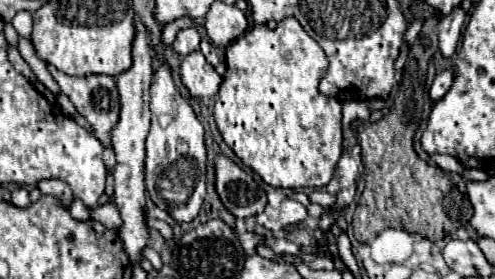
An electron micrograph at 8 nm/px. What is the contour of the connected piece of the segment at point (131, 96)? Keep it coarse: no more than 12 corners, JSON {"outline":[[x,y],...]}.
{"outline":[[135,19],[133,65],[117,77],[119,239],[141,259],[145,227],[145,137],[153,81],[147,29]]}

